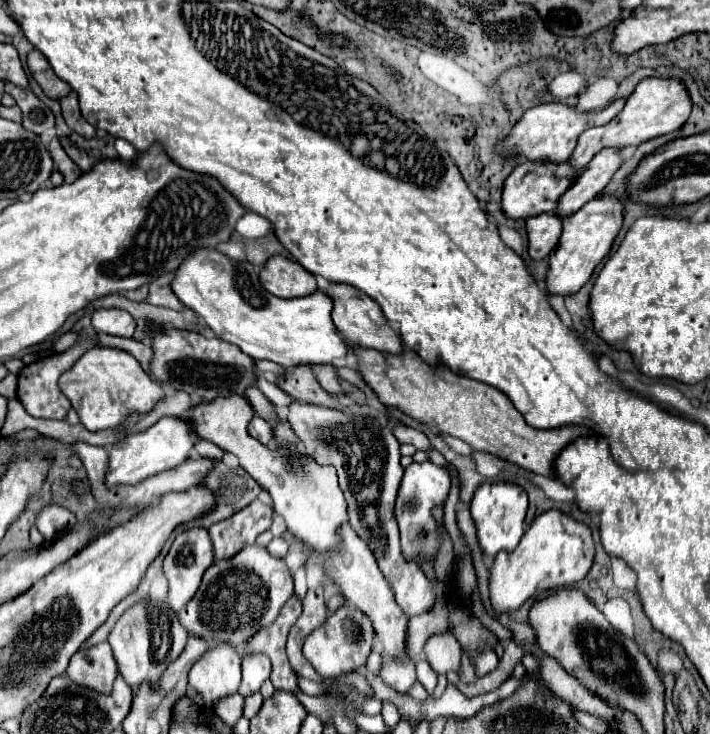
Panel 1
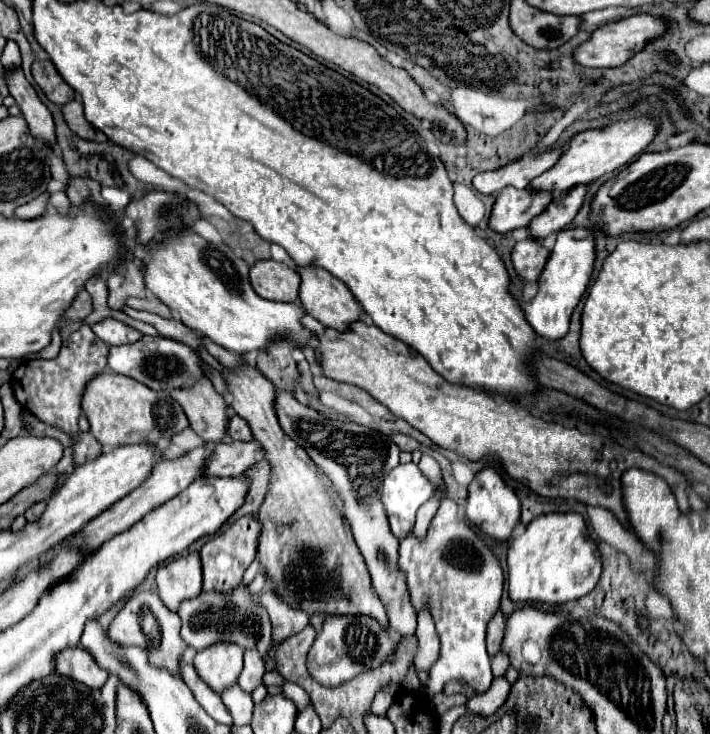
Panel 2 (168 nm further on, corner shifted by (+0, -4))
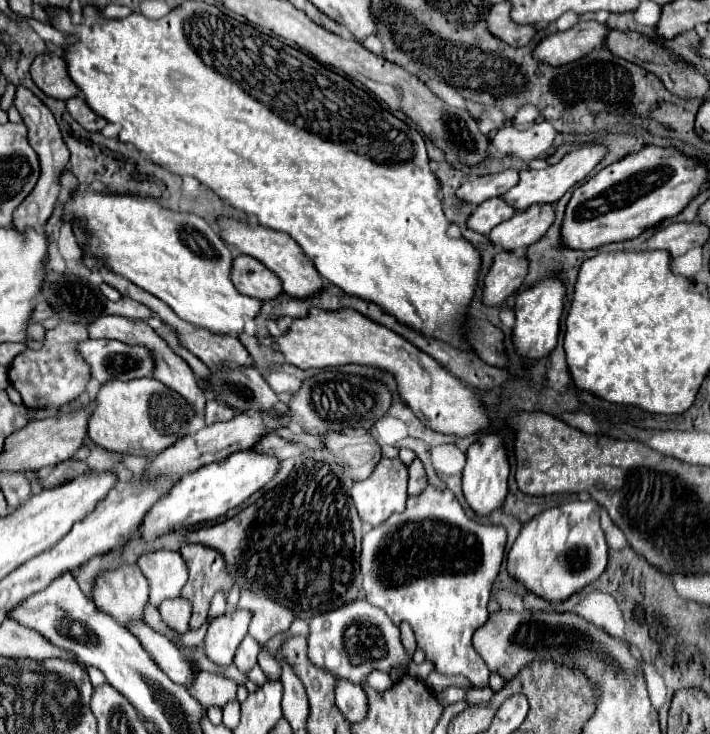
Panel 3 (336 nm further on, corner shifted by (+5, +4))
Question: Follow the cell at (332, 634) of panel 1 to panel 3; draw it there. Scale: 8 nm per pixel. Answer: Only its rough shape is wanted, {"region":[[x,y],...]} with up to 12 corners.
{"region":[[352,601],[310,619],[308,657],[334,677],[406,671],[398,625]]}

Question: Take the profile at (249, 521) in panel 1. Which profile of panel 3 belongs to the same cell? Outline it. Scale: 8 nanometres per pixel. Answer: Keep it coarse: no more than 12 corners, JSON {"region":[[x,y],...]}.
{"region":[[182,543],[190,571],[180,599],[192,605],[190,631],[206,621],[214,593],[232,579],[214,549]]}

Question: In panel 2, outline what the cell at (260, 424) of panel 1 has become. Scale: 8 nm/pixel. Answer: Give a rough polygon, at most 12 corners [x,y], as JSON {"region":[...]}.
{"region":[[239,415],[229,417],[233,441],[255,441],[251,427]]}

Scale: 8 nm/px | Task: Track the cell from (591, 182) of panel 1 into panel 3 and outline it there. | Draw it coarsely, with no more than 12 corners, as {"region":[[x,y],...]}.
{"region":[[530,207],[496,225],[488,239],[510,253],[536,243],[554,209]]}

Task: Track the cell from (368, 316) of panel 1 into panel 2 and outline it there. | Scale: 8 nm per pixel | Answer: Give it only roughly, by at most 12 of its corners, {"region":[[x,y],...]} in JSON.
{"region":[[297,267],[305,311],[347,331],[363,307],[343,281]]}

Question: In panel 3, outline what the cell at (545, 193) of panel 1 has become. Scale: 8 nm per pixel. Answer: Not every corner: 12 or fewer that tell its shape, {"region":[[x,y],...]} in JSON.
{"region":[[502,197],[478,205],[466,227],[488,235],[514,215]]}

